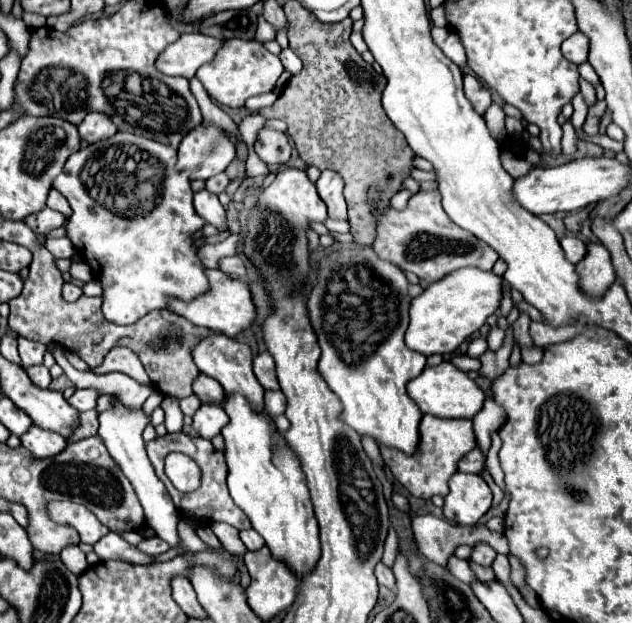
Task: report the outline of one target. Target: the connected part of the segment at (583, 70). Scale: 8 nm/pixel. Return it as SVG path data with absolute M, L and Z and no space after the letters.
M581 63L581 65L579 65L579 75L581 75L585 81L589 81L593 87L599 85L599 77L597 77L595 69L593 69L589 63Z

